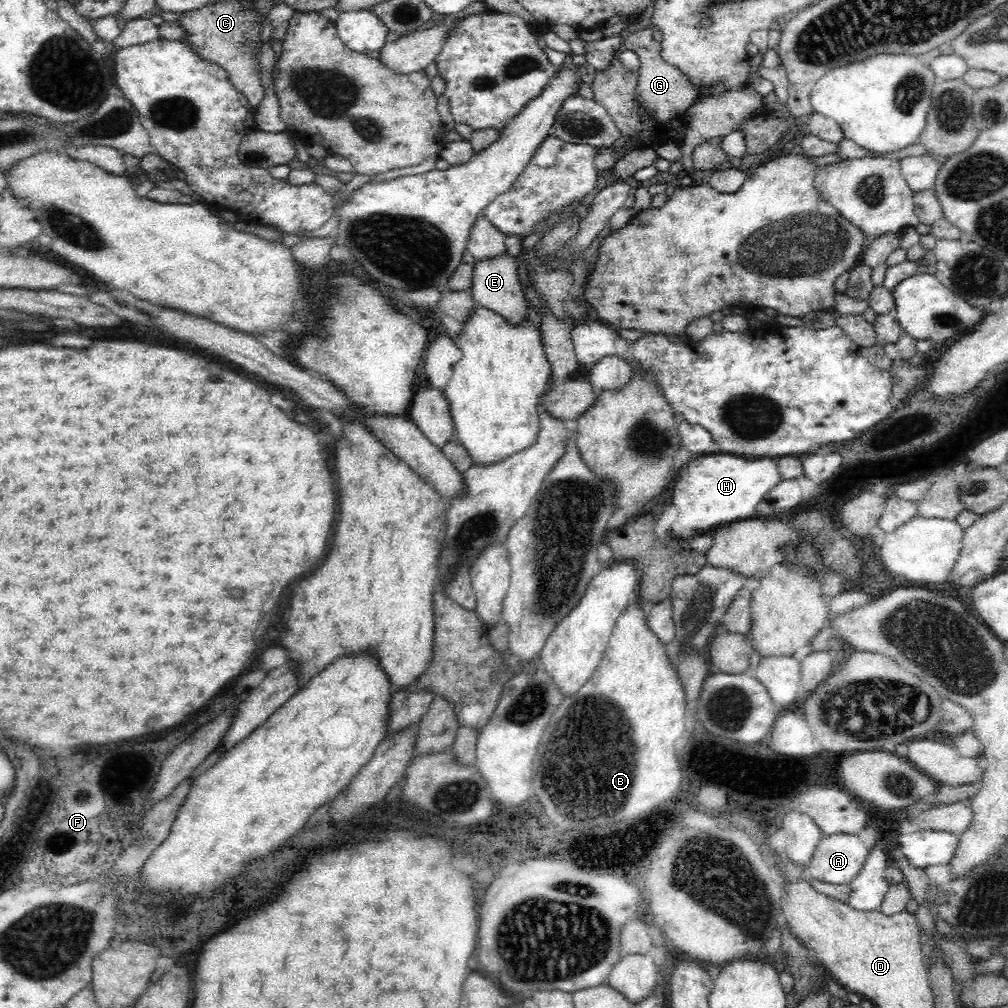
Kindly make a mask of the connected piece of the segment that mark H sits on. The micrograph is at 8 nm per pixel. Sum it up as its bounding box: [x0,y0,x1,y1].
[671,454,781,542]

